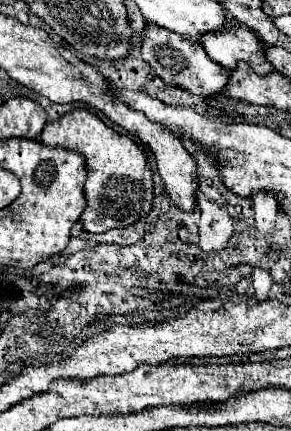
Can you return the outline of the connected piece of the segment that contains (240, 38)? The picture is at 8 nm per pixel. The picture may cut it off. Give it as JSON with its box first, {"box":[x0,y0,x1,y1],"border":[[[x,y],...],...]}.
{"box":[200,18,274,74],"border":[[[228,18],[222,30],[200,36],[200,44],[214,62],[228,70],[236,68],[240,60],[244,60],[256,74],[268,74],[274,70],[274,66],[266,60],[262,42],[256,34],[234,18]]]}

